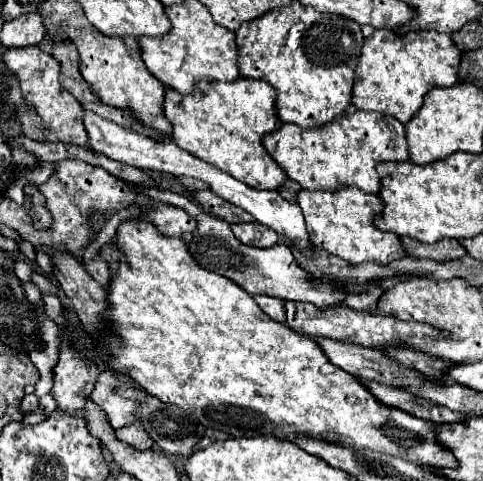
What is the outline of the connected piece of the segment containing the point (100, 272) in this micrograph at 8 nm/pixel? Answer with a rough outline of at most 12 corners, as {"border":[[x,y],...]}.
{"border":[[100,255],[84,263],[92,279],[108,289],[112,275]]}

